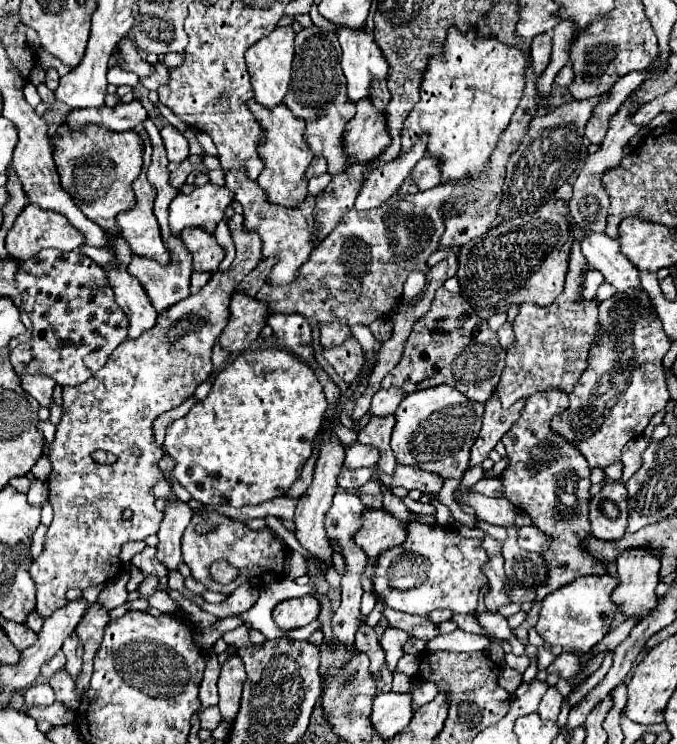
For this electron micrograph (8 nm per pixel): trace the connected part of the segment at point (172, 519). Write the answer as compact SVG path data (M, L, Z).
M169 501L165 509L165 519L157 531L159 545L157 545L157 559L169 569L177 571L179 565L183 563L181 559L181 535L185 527L189 525L193 517L193 511L187 503L183 501Z

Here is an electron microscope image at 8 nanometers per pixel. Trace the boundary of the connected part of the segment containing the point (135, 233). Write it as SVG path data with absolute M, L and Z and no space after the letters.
M141 173L133 181L137 205L129 211L121 211L117 215L117 225L125 241L129 241L133 253L137 257L149 257L159 261L161 265L169 265L169 251L163 245L157 217L153 215L153 199L155 189L149 185L145 173Z

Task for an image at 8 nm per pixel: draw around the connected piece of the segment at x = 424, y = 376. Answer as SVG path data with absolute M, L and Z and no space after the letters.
M441 287L435 293L429 313L415 321L401 361L381 381L381 387L399 387L407 395L427 387L451 385L465 397L485 403L495 391L503 369L505 349L499 345L497 335L487 327L487 321L479 319L461 295L453 295Z

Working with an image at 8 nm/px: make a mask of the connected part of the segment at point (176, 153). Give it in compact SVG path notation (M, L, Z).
M165 125L165 127L161 129L161 137L163 137L165 149L167 149L167 159L169 159L169 161L181 163L183 159L189 157L187 139L185 139L173 125Z

